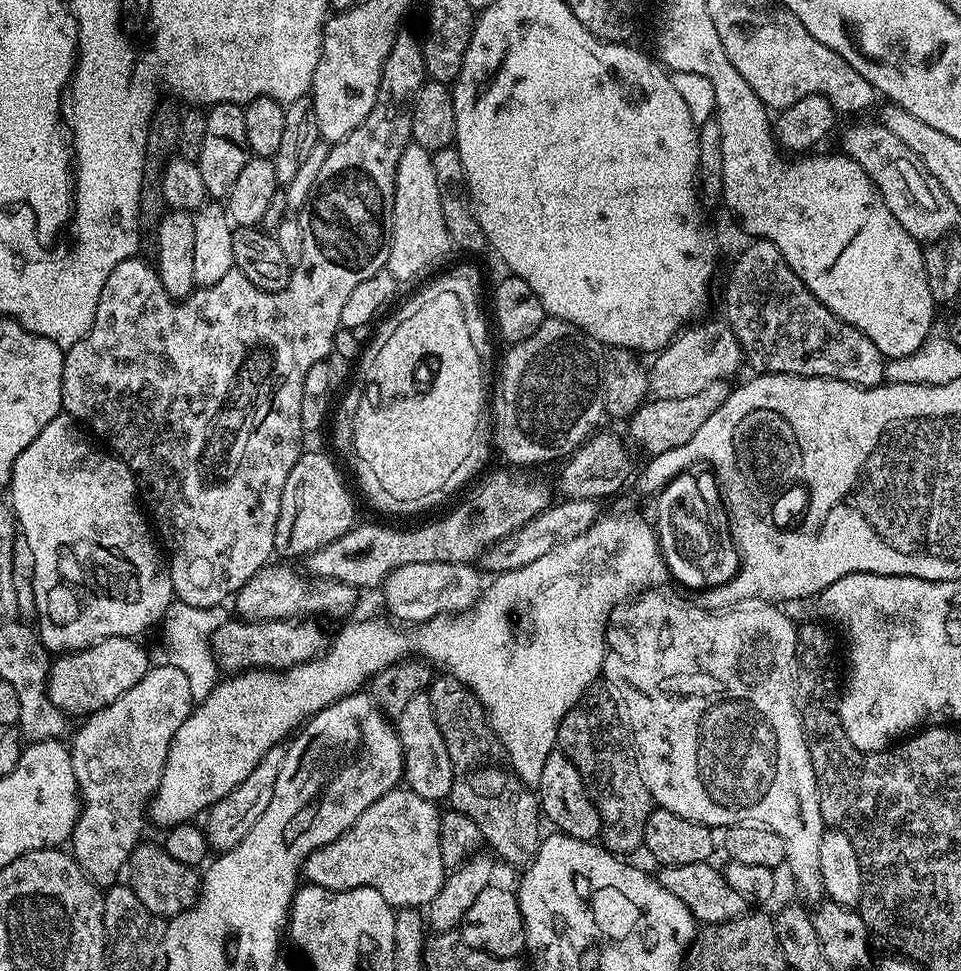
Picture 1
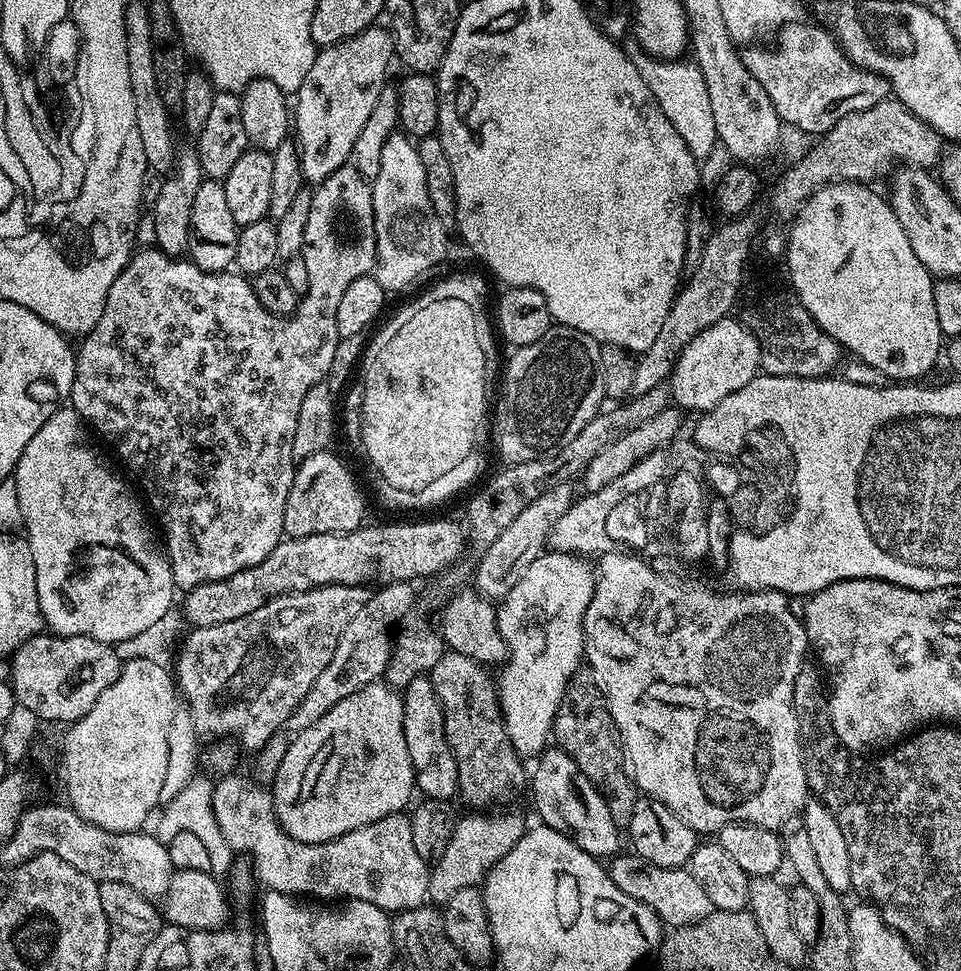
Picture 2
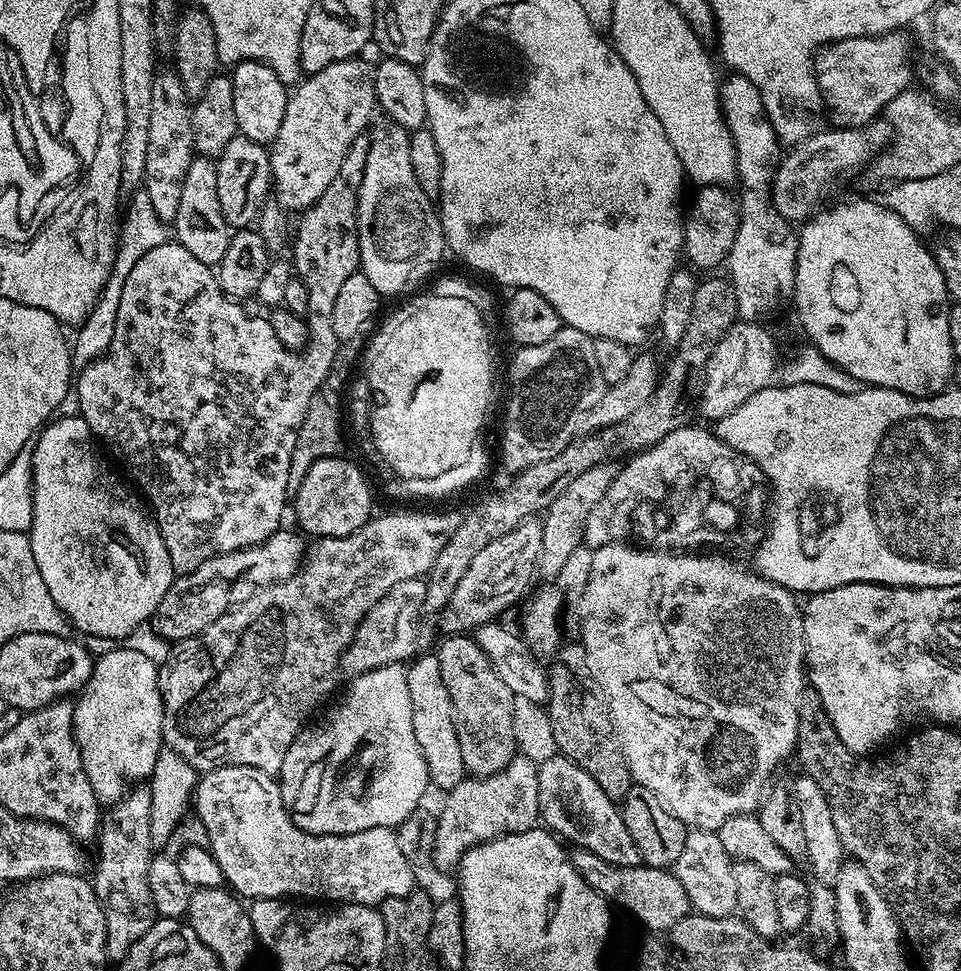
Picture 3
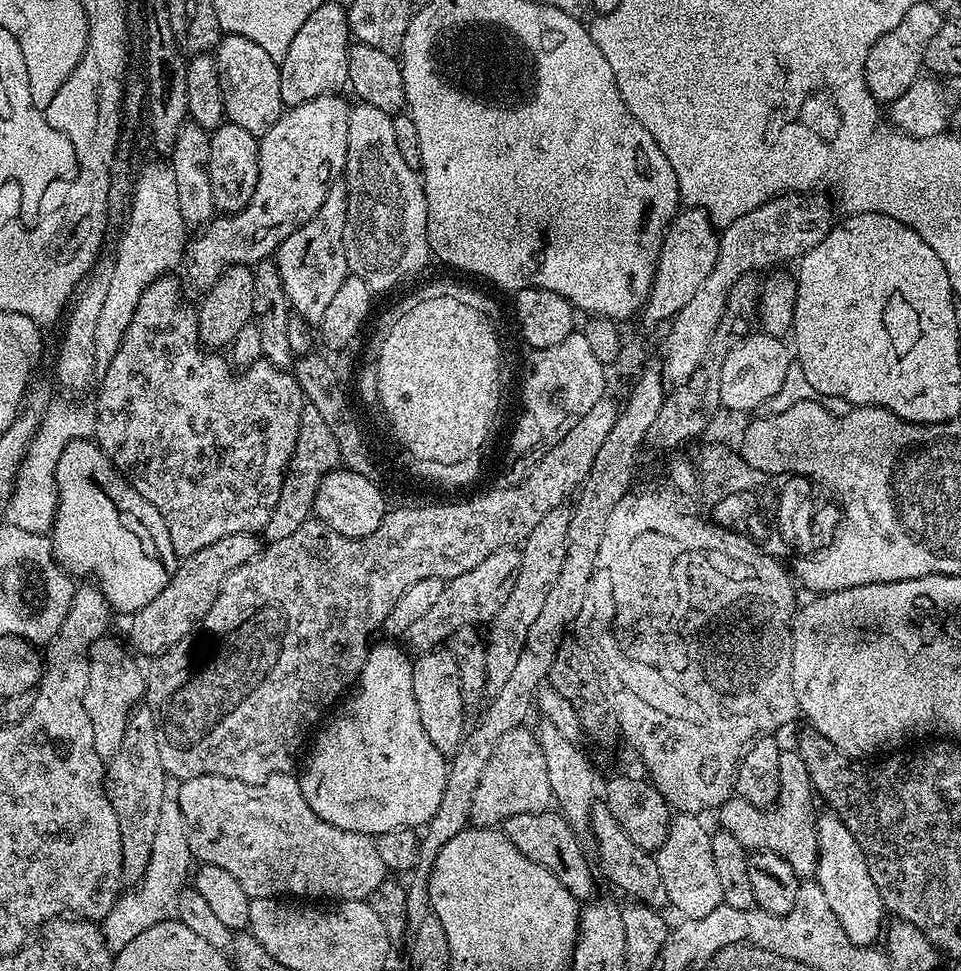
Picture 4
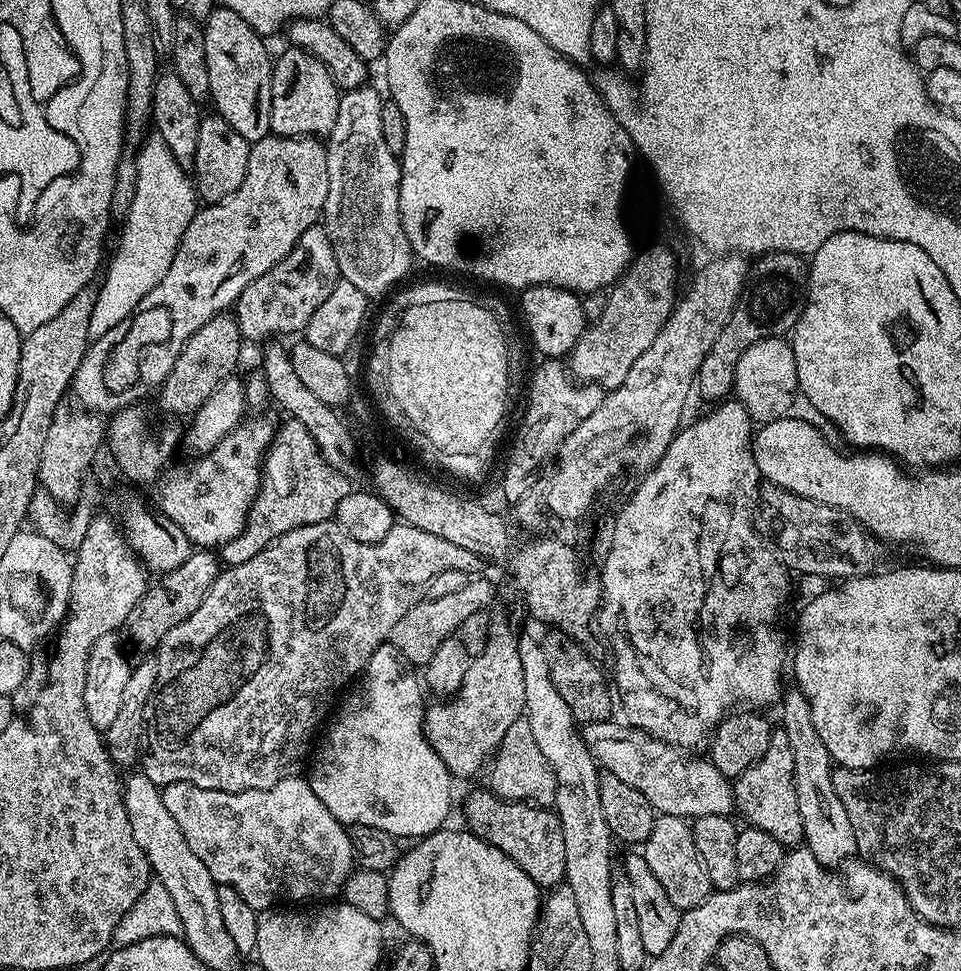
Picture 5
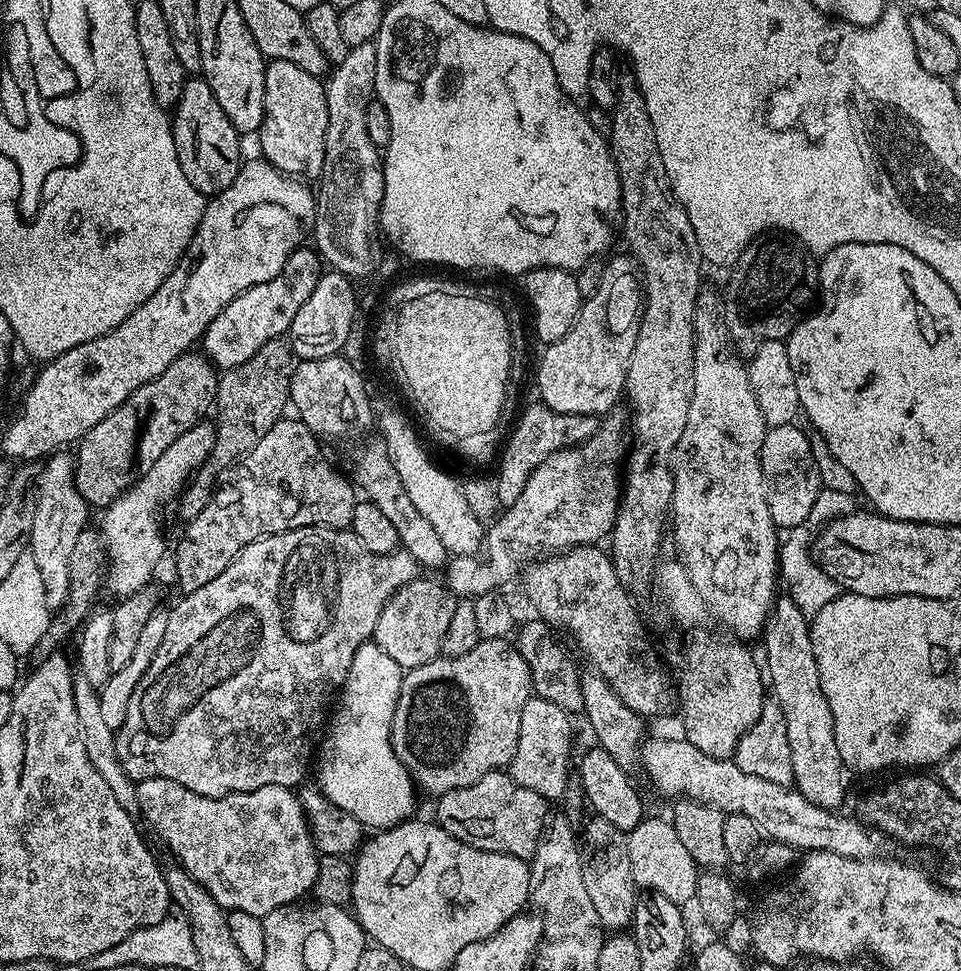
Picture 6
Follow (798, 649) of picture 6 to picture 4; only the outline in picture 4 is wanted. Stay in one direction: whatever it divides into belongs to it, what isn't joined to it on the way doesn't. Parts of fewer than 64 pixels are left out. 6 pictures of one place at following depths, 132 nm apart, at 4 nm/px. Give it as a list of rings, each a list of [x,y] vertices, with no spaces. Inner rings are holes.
[[[824,810],[816,817],[816,833],[818,834],[818,850],[820,861],[816,867],[815,883],[820,885],[822,894],[830,910],[842,922],[842,930],[846,930],[846,938],[858,948],[866,948],[877,943],[885,931],[884,916],[886,909],[884,899],[878,894],[878,886],[874,886],[874,878],[870,878],[868,863],[864,857],[862,846],[846,830],[846,822],[838,818],[831,810]]]

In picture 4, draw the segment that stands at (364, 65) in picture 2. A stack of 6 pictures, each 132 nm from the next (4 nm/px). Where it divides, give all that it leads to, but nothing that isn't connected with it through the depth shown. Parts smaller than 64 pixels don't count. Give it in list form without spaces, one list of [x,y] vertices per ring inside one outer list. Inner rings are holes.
[[[340,94],[319,96],[310,102],[302,102],[298,106],[281,112],[280,120],[270,126],[270,130],[259,137],[258,150],[258,186],[254,186],[254,198],[241,212],[220,214],[195,233],[196,236],[187,241],[182,269],[188,275],[188,284],[197,288],[200,294],[208,291],[226,268],[235,264],[254,266],[260,260],[269,259],[272,251],[279,249],[294,230],[298,230],[326,202],[326,194],[330,194],[333,184],[343,177],[346,162],[346,146],[348,145],[348,113],[350,104]]]

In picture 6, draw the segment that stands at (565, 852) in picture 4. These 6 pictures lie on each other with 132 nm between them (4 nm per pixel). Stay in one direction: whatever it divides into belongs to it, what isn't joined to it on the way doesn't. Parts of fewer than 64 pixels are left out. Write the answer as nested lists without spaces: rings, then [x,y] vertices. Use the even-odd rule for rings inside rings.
[[[504,770],[478,778],[474,786],[450,790],[439,796],[435,804],[435,823],[454,838],[478,850],[506,854],[526,861],[531,861],[544,835],[544,825],[550,819],[549,801],[542,794],[534,794],[534,790],[526,790],[526,786],[518,786],[518,782],[514,782],[514,778]]]

